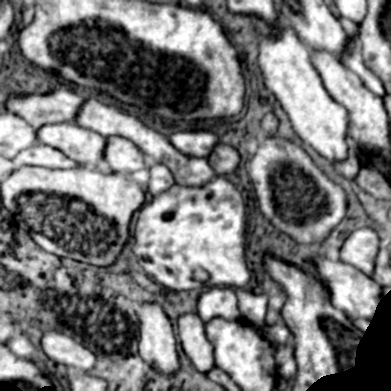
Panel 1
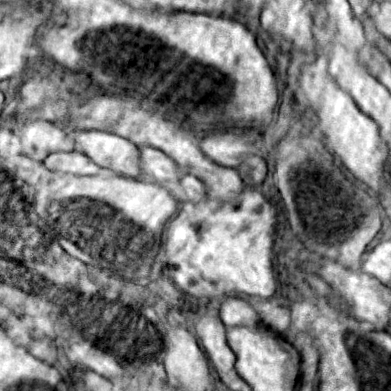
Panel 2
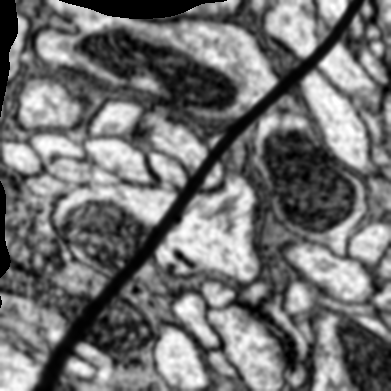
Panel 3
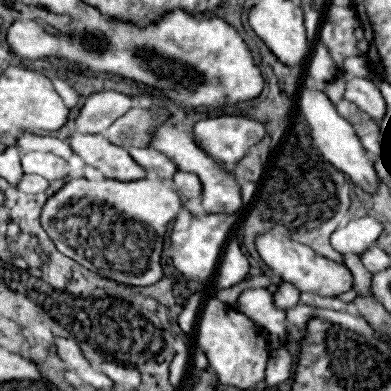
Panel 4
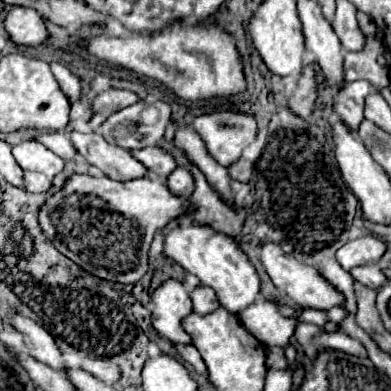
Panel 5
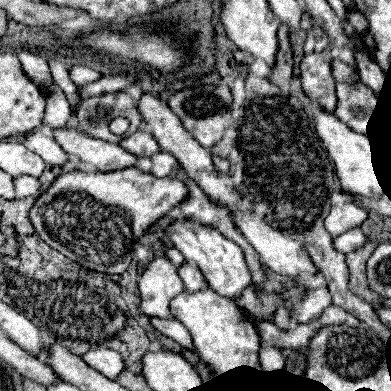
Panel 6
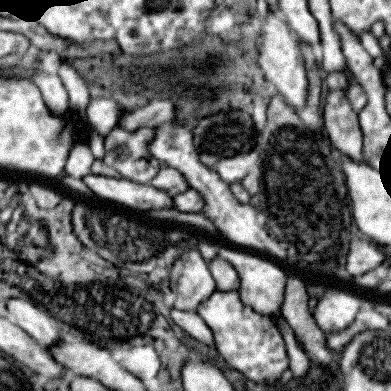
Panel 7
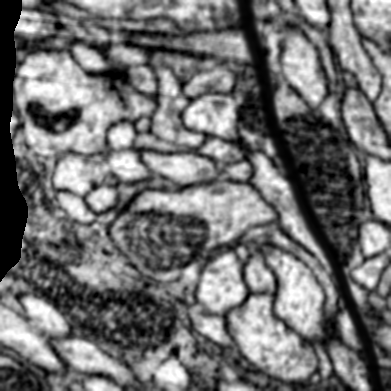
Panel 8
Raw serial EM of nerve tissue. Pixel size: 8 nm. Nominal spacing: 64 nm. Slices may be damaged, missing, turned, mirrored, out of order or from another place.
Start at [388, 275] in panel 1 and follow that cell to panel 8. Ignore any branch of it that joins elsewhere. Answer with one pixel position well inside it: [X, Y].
[368, 275]

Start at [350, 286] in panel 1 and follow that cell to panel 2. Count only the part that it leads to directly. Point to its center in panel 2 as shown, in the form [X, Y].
[368, 300]

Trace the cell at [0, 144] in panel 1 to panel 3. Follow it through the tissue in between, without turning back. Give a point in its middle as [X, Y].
[50, 145]

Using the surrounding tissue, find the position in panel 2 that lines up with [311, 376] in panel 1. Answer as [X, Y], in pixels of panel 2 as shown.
[333, 389]

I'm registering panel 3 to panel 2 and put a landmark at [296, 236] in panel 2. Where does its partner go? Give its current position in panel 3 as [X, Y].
[278, 217]

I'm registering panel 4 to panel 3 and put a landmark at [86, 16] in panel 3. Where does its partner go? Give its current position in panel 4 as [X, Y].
[63, 10]

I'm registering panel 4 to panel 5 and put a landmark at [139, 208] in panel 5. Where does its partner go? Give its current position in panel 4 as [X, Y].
[152, 211]

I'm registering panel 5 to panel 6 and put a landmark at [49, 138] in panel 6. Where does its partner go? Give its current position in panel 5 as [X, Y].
[73, 144]

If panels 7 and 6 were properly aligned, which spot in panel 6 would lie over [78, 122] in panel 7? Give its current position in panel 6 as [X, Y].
[57, 83]

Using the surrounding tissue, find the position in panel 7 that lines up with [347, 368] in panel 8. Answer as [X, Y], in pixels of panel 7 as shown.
[319, 358]

